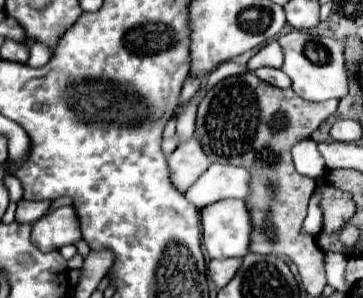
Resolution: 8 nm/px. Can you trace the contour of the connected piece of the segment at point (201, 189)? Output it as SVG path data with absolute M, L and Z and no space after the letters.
M213 163L185 193L189 203L195 207L205 207L209 203L227 199L227 197L237 197L245 199L249 195L249 173L243 167L233 167L233 165L221 165Z

